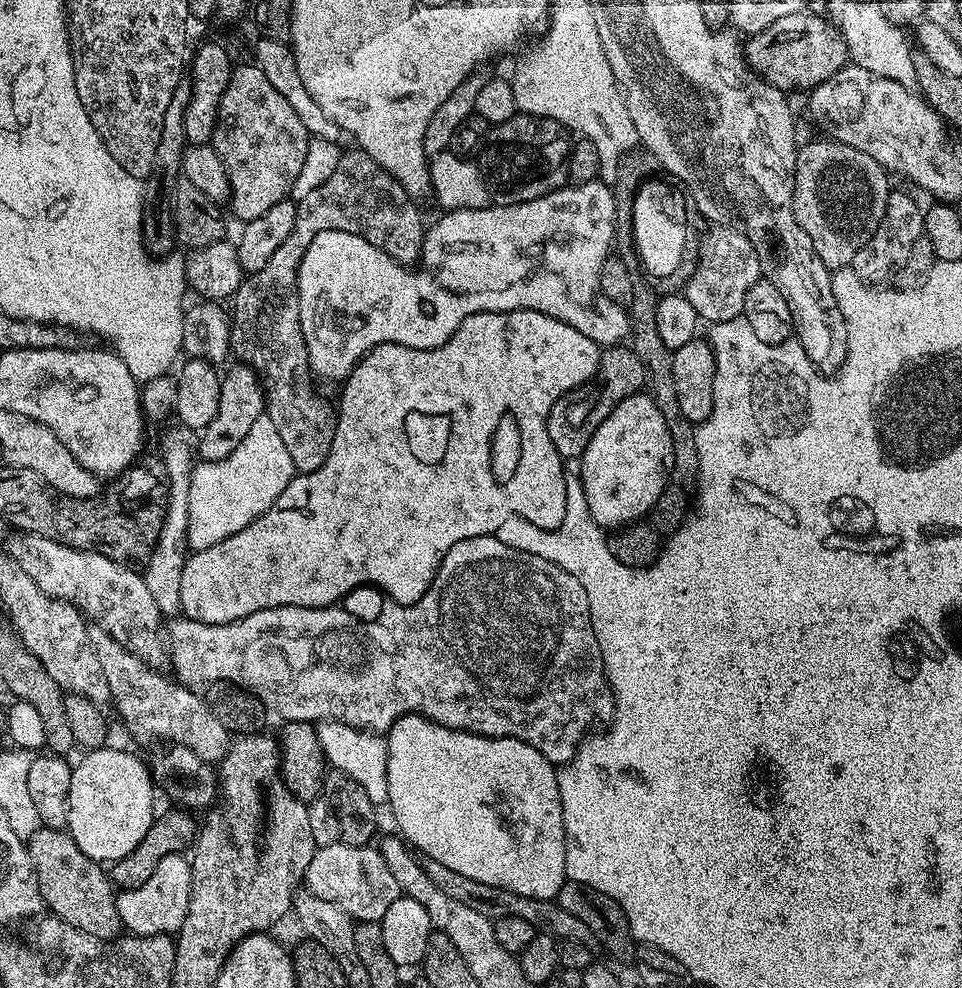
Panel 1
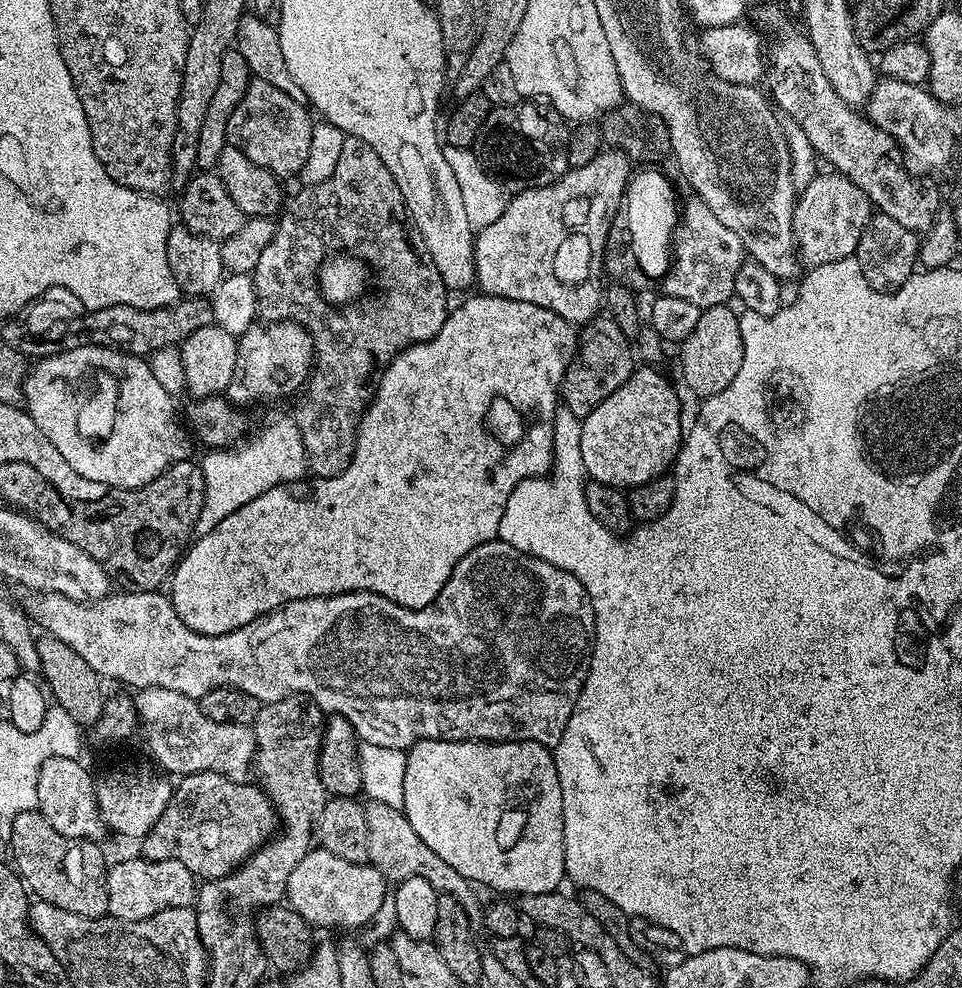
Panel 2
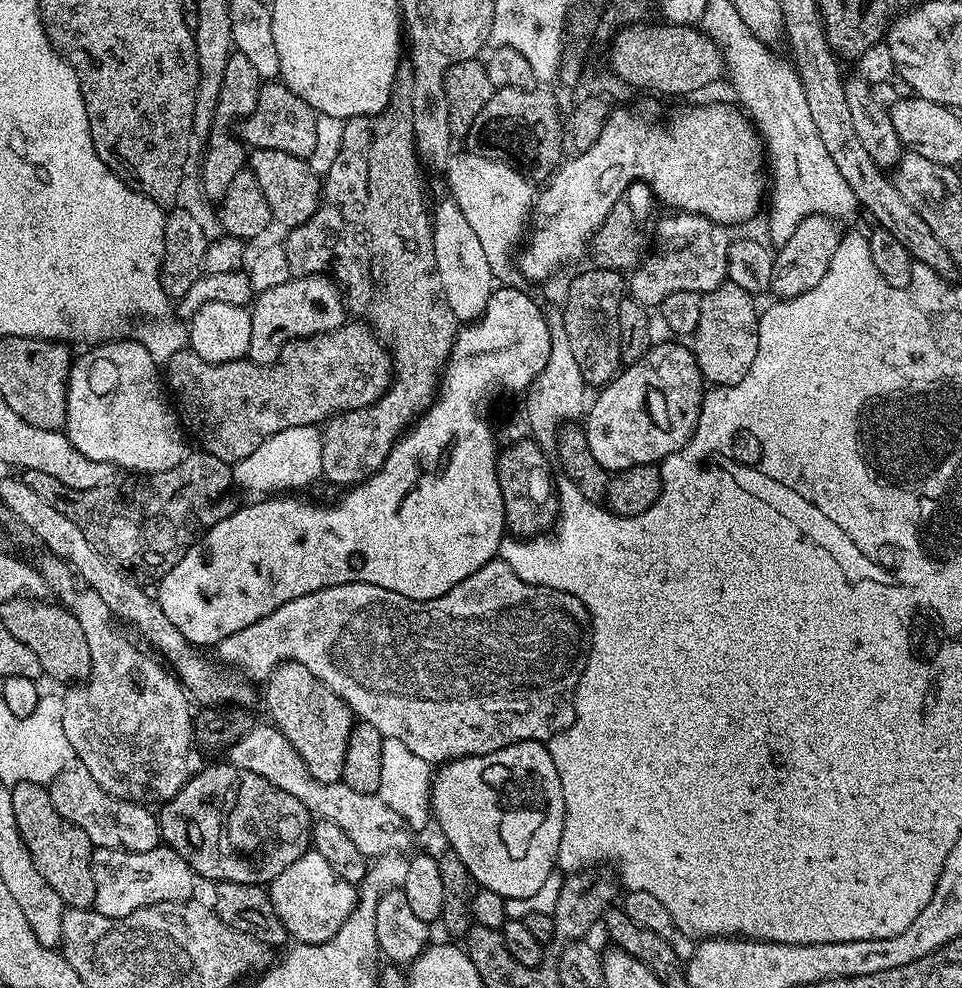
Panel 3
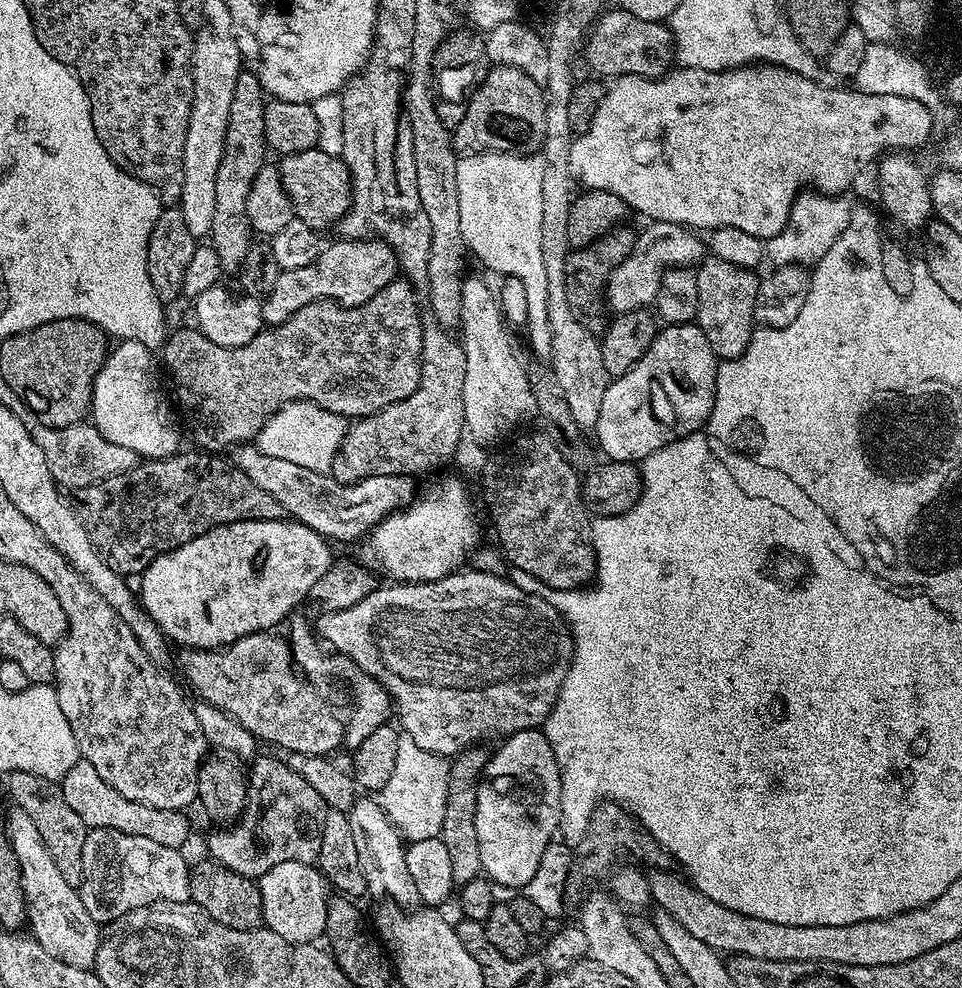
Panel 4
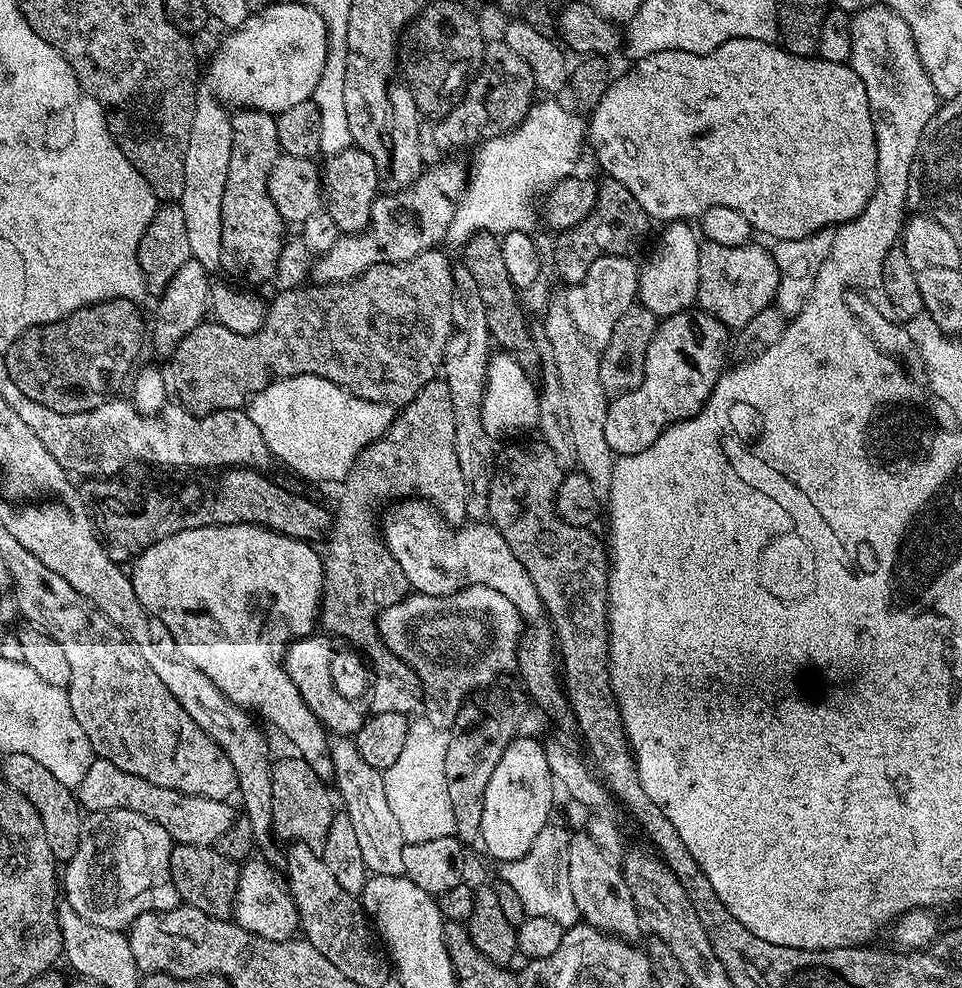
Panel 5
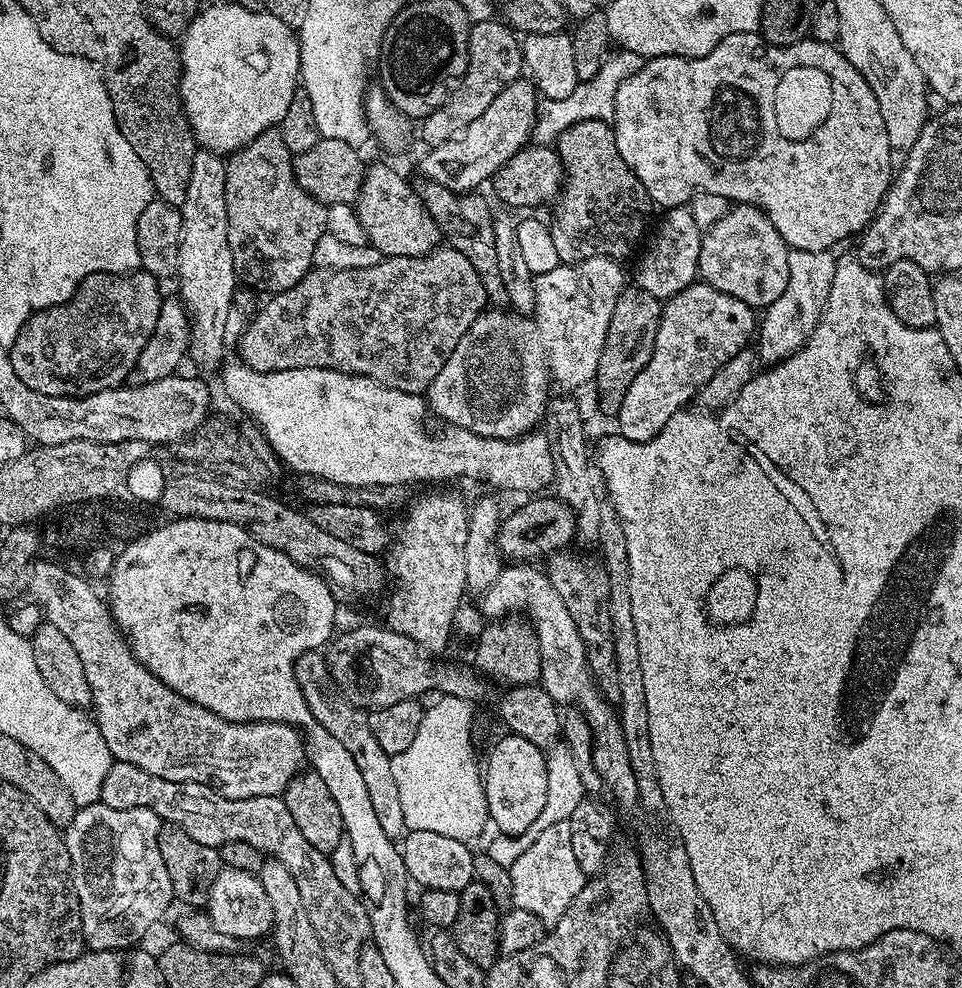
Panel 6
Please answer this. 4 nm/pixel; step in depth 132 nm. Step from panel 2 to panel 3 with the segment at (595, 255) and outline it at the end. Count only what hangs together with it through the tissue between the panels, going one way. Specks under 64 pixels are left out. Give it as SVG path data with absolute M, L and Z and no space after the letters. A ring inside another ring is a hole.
M692 104L689 108L680 108L672 117L669 118L668 124L664 124L661 128L651 128L646 121L640 116L631 116L626 109L620 108L609 115L606 126L602 126L602 134L598 138L598 142L594 142L594 146L590 146L590 150L585 152L576 152L573 160L565 159L563 163L557 167L547 181L548 188L539 189L538 195L534 200L534 211L530 216L530 231L526 236L524 248L524 270L528 277L534 280L544 280L547 276L552 276L559 270L563 264L572 264L575 260L585 258L589 251L589 241L598 229L602 226L604 219L610 214L611 208L616 200L621 199L625 195L628 187L636 181L644 181L652 190L652 195L657 201L660 200L664 204L669 204L669 209L679 210L681 212L693 212L699 216L710 218L716 224L725 226L733 226L732 224L744 224L756 211L760 208L760 199L766 196L766 176L760 173L760 156L762 160L762 137L756 131L751 119L739 107L735 108L732 104Z

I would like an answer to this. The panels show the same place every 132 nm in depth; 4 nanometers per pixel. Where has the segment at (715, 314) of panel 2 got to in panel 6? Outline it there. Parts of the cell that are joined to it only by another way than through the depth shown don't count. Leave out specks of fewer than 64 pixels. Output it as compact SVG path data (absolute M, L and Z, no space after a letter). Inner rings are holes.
M737 204L729 207L722 222L701 235L698 276L714 290L722 290L722 294L730 294L730 298L738 298L738 302L746 302L751 308L766 310L786 290L790 278L789 251L782 234L774 230L774 222L761 208Z

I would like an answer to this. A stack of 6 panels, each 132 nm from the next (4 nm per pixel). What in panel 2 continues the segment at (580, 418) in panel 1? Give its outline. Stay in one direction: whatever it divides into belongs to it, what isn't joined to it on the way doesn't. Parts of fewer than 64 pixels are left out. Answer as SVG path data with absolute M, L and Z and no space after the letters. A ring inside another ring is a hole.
M597 314L579 329L576 354L560 383L559 399L563 407L565 404L577 418L589 416L594 406L614 394L614 390L618 390L632 377L632 356L634 358L633 345L629 336L618 330L618 322L614 322L607 314Z

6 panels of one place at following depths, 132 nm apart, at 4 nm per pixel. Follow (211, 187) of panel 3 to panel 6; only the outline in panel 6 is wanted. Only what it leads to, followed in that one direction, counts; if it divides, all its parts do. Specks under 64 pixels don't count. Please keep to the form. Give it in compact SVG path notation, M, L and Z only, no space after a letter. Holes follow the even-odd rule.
M279 127L267 128L246 147L231 153L226 160L226 218L230 254L234 258L237 281L260 294L290 290L313 267L314 246L328 230L328 209L298 186L292 169L294 153L286 150Z

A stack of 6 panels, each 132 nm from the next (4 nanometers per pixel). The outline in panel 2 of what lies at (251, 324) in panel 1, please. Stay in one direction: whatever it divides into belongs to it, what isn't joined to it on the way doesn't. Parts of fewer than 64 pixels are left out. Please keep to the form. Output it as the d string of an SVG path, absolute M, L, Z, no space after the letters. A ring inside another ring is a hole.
M345 135L334 174L330 174L326 182L310 184L299 190L301 192L293 200L291 197L283 205L276 220L274 238L270 238L270 246L266 246L262 258L258 258L258 266L251 273L251 278L255 282L256 303L261 317L272 322L295 320L310 333L314 345L314 363L299 397L301 400L296 404L294 419L302 434L308 472L319 478L342 474L342 470L346 470L352 460L356 428L374 395L374 376L368 371L389 364L403 348L434 338L448 317L450 290L442 282L442 274L438 266L434 266L434 258L430 258L430 250L426 250L426 242L408 214L394 178L390 170L386 170L386 162L382 162L382 158L378 158L376 151L366 142ZM343 252L359 256L374 273L375 283L376 280L380 283L380 292L384 295L377 308L352 306L347 311L337 310L320 293L320 265L327 257Z

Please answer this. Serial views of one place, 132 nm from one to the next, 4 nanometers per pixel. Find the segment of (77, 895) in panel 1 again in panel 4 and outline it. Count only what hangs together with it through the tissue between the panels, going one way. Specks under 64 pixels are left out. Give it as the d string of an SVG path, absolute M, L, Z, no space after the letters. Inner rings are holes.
M25 772L7 773L6 780L11 803L26 810L27 816L38 829L38 834L42 834L42 842L46 850L50 850L50 858L54 858L54 866L58 866L62 878L66 878L66 882L73 886L79 885L82 878L82 846L86 842L89 828L82 822L82 818L78 818L78 814L74 814L74 810L70 810L59 783Z

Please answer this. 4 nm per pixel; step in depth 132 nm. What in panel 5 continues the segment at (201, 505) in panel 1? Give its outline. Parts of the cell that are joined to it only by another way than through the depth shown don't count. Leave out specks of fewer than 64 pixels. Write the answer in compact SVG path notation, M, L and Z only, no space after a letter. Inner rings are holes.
M317 376L273 380L251 397L246 411L279 463L281 460L304 480L336 482L343 481L356 455L375 442L394 419L393 405L363 400Z

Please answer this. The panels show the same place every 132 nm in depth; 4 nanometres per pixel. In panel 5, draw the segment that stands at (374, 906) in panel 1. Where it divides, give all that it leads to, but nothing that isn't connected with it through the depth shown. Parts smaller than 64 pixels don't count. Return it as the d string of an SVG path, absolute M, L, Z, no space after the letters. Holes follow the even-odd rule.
M249 858L239 865L240 877L238 890L234 898L231 919L242 930L270 938L274 942L293 939L300 926L300 916L296 912L296 903L285 885L278 877L277 869L260 858Z

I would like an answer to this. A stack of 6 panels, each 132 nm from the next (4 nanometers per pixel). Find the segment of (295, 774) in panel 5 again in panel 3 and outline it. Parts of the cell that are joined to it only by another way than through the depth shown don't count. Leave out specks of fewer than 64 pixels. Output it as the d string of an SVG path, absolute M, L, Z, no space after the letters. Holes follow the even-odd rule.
M227 762L212 764L197 776L196 773L189 775L182 790L178 790L178 794L159 809L158 819L161 841L174 849L192 867L197 877L204 879L205 876L211 882L225 880L261 886L278 878L286 866L294 866L294 862L309 851L314 823L312 813L298 802L298 798L294 798L294 794L286 794L286 790L278 790L274 782Z

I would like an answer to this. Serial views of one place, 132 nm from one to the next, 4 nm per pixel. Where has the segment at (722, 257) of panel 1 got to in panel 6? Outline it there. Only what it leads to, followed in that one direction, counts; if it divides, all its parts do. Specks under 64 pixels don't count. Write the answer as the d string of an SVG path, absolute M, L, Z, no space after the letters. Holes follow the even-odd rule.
M599 256L577 264L560 263L554 270L546 270L546 274L535 277L536 328L524 328L525 317L512 310L481 312L470 330L462 334L458 346L454 346L454 354L450 354L446 366L438 370L438 378L434 378L428 387L426 403L431 415L441 416L444 424L462 426L486 438L518 440L529 435L543 421L550 399L548 383L551 380L564 388L580 388L595 381L606 330L610 327L610 314L614 314L614 302L618 302L626 287L620 264L619 259Z

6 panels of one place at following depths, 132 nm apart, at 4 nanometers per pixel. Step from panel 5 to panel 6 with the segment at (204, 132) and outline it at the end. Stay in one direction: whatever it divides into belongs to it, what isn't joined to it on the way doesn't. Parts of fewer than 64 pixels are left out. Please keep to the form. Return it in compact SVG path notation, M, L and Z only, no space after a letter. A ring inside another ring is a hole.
M197 151L194 166L190 170L190 186L186 190L186 202L179 205L182 214L182 242L178 246L178 270L180 280L179 299L188 311L188 320L192 324L187 359L193 360L200 368L212 368L224 356L226 343L226 318L234 310L232 295L238 287L234 258L230 254L228 241L228 219L226 218L226 160L223 155Z

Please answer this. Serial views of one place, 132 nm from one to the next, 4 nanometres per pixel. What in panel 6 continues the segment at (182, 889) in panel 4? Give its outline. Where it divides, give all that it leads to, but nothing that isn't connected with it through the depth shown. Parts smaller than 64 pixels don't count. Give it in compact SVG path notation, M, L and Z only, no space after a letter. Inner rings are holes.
M99 802L77 808L72 821L68 823L66 831L63 833L64 845L68 848L70 862L72 863L72 889L76 891L76 897L80 903L80 917L82 918L82 934L84 943L93 952L115 952L117 950L131 949L135 940L140 940L160 919L164 916L164 911L171 904L174 904L172 887L170 886L170 874L166 874L166 862L162 862L162 850L158 850L158 834L162 827L162 821L154 810L149 808L131 808L130 810L114 810L110 806Z

